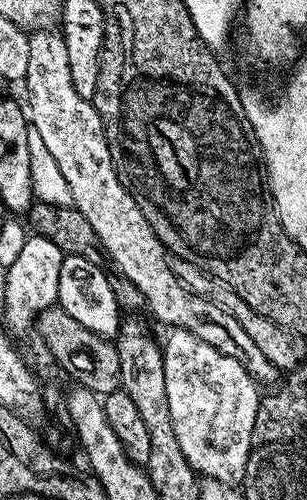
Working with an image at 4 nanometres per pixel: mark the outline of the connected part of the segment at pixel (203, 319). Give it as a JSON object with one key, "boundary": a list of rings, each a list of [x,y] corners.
{"boundary":[[[53,29],[34,31],[29,41],[29,65],[23,85],[30,95],[27,99],[30,126],[37,129],[54,157],[70,190],[72,206],[93,226],[110,262],[141,290],[146,308],[165,327],[189,331],[217,352],[233,357],[256,382],[269,383],[280,378],[281,373],[266,360],[232,314],[207,298],[193,294],[171,270],[166,248],[117,177],[100,115],[94,104],[81,98],[73,86],[69,53],[62,34]]]}

